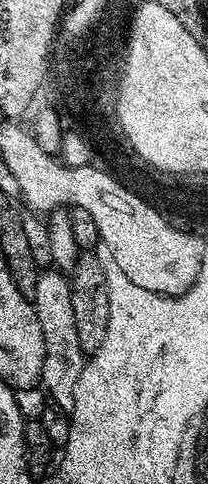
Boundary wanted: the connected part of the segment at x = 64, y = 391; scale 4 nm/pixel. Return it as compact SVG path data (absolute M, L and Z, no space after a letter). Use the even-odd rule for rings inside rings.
M54 268L43 269L36 280L32 301L36 320L40 320L40 332L44 335L44 368L40 386L53 405L69 412L74 408L76 383L80 381L80 372L86 367L87 360L87 355L80 348L80 339L76 336L69 277Z

